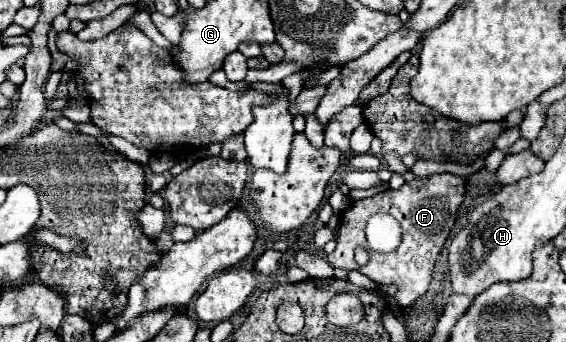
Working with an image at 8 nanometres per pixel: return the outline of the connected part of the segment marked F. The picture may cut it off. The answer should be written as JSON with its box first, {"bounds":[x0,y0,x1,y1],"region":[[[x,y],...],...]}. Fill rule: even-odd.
{"bounds":[328,173,464,308],"region":[[[450,173],[430,175],[424,179],[416,177],[410,183],[404,183],[396,191],[386,189],[372,197],[354,201],[340,215],[340,233],[336,239],[336,249],[334,249],[334,253],[328,255],[328,261],[332,267],[340,267],[340,269],[348,269],[348,271],[358,269],[376,285],[398,285],[400,291],[396,293],[397,301],[402,308],[409,307],[420,295],[426,293],[426,289],[430,285],[434,261],[454,225],[454,217],[456,217],[456,211],[462,201],[464,201],[464,179],[458,175],[450,175]],[[378,211],[386,211],[386,213],[394,215],[402,223],[402,231],[404,231],[402,245],[396,251],[386,253],[386,255],[370,249],[366,235],[364,235],[366,221]],[[356,247],[366,249],[370,255],[370,261],[362,267],[358,267],[354,261]]]}

